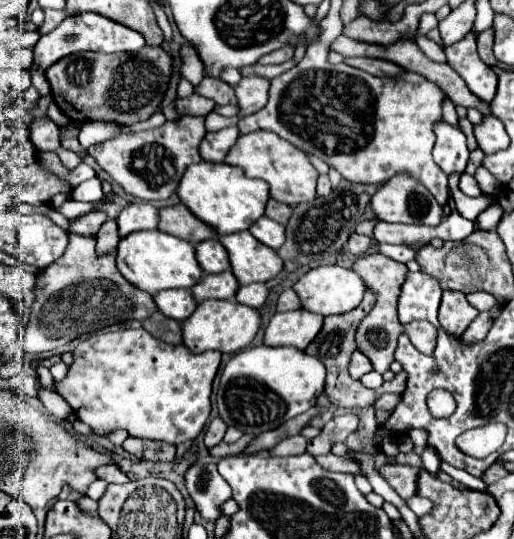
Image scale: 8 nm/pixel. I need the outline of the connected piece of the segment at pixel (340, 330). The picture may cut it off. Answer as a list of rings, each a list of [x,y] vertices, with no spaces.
[[[367,290],[365,292],[365,298],[363,302],[359,304],[359,308],[351,310],[351,312],[345,312],[345,314],[339,314],[339,316],[327,316],[325,318],[325,324],[323,324],[323,330],[319,332],[319,336],[309,344],[309,348],[305,350],[307,354],[323,360],[325,368],[327,368],[327,382],[325,382],[325,392],[329,394],[331,402],[341,406],[341,408],[363,408],[363,406],[369,406],[373,404],[379,396],[387,394],[387,392],[397,392],[401,394],[407,386],[407,374],[399,372],[391,382],[385,382],[381,388],[377,390],[369,390],[365,388],[359,380],[353,380],[349,376],[349,360],[351,360],[351,354],[357,350],[357,344],[355,344],[355,332],[361,324],[361,320],[371,312],[371,308],[375,306],[375,292],[373,290]]]

